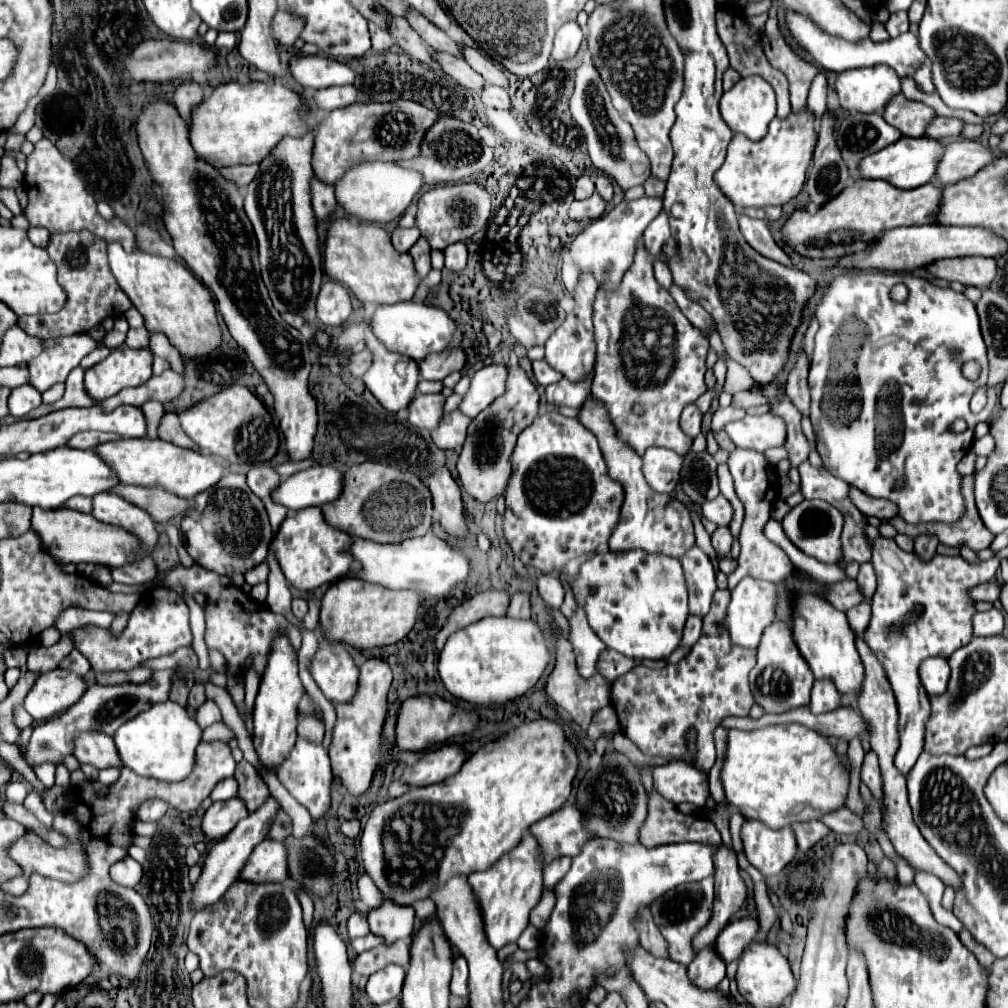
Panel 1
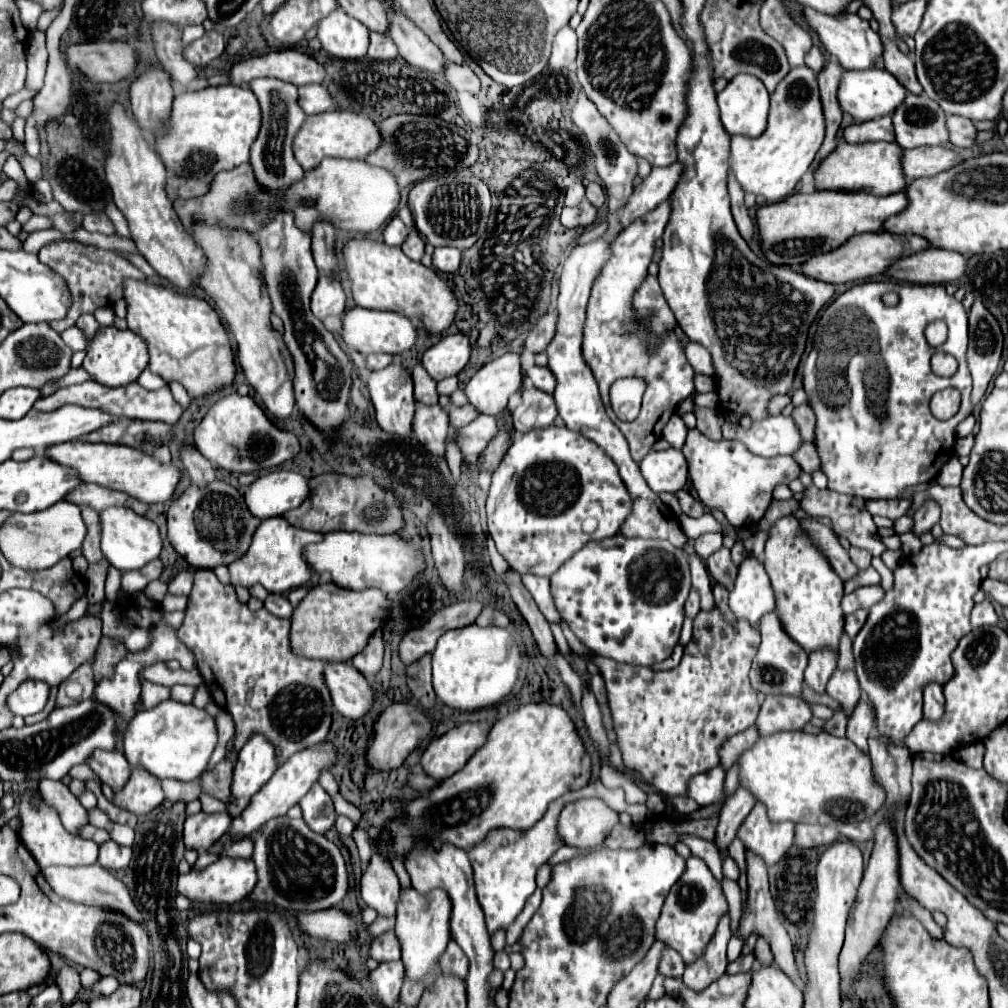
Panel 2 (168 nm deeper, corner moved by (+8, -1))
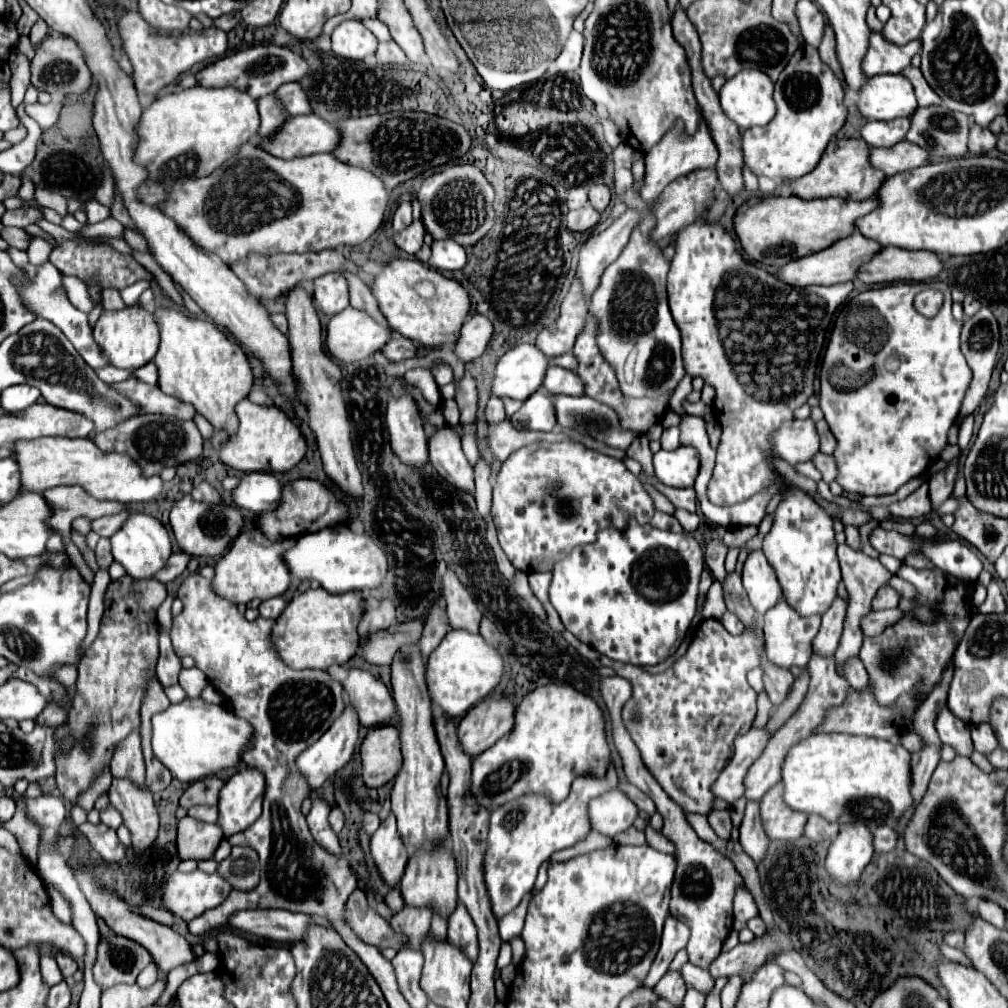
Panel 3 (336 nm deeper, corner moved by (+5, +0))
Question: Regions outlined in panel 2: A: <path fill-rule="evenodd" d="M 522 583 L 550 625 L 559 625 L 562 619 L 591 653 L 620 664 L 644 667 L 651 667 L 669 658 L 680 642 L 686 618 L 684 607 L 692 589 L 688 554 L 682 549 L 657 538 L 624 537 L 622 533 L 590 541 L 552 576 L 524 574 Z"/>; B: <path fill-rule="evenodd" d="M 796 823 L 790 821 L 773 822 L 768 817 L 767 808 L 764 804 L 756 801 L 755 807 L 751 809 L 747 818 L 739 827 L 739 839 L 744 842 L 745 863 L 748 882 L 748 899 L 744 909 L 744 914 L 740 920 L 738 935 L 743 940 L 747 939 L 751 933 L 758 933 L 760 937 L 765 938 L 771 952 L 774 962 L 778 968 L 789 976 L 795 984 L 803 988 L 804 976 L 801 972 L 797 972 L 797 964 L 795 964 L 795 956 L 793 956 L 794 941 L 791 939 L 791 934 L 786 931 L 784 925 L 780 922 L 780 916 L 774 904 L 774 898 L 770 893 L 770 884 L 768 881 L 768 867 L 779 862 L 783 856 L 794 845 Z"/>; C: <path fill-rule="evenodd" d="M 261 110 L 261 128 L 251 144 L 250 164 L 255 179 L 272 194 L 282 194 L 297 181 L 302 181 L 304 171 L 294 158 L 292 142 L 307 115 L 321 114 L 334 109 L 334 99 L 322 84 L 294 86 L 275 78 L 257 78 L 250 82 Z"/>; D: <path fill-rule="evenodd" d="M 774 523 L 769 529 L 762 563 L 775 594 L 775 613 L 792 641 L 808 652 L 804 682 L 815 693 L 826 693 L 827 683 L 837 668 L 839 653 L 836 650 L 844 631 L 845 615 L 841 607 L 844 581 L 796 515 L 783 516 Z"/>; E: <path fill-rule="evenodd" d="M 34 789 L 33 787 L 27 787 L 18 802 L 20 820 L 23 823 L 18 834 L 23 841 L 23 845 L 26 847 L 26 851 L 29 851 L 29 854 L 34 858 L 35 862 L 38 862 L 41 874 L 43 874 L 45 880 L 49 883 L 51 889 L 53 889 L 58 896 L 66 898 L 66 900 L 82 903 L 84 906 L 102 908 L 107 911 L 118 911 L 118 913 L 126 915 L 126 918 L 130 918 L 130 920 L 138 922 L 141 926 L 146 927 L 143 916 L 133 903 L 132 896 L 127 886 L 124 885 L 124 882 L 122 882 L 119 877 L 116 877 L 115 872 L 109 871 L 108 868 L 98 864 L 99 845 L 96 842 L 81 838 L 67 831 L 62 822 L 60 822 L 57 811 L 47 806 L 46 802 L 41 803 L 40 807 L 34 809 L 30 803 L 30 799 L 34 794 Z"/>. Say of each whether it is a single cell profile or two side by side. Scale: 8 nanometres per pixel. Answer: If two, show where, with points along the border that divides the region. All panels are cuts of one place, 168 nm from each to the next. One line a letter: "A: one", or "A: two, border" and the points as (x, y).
A: two, border (550, 577), (550, 595), (561, 618)
B: two, border (746, 849), (748, 848), (754, 852), (768, 866)
C: two, border (298, 87), (297, 103), (306, 115)
D: two, border (835, 651), (829, 647), (824, 647), (808, 653)
E: two, border (97, 863), (74, 866), (46, 865), (40, 869)

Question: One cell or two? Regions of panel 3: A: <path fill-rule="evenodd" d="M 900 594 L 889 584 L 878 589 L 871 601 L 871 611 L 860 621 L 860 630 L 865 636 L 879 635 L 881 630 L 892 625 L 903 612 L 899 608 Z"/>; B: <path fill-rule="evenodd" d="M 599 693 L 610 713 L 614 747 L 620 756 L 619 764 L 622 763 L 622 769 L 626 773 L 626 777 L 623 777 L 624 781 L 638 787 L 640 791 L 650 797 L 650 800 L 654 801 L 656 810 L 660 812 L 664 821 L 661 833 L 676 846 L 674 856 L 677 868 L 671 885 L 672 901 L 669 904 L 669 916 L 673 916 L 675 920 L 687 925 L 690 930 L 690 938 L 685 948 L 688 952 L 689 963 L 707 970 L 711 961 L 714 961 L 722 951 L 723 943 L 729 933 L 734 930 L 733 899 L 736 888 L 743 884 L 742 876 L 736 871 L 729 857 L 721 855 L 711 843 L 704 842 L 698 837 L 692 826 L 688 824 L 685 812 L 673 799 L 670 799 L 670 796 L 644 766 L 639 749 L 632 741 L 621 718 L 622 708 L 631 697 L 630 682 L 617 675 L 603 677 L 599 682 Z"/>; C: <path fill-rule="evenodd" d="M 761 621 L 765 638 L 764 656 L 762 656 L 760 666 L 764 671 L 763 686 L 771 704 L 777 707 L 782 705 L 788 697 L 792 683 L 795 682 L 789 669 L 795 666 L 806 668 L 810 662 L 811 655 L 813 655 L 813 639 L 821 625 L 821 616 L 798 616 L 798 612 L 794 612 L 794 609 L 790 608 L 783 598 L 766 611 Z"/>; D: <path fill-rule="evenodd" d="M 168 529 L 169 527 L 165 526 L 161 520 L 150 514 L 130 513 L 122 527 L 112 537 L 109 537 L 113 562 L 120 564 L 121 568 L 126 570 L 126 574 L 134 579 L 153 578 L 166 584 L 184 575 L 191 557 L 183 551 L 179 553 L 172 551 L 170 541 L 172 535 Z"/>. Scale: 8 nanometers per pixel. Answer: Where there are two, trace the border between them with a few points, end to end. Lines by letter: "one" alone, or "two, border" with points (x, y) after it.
A: two, border (898, 608), (890, 607), (871, 610)
B: one
C: two, border (764, 655), (769, 662), (777, 667), (788, 670)
D: two, border (172, 551), (164, 564), (153, 577)

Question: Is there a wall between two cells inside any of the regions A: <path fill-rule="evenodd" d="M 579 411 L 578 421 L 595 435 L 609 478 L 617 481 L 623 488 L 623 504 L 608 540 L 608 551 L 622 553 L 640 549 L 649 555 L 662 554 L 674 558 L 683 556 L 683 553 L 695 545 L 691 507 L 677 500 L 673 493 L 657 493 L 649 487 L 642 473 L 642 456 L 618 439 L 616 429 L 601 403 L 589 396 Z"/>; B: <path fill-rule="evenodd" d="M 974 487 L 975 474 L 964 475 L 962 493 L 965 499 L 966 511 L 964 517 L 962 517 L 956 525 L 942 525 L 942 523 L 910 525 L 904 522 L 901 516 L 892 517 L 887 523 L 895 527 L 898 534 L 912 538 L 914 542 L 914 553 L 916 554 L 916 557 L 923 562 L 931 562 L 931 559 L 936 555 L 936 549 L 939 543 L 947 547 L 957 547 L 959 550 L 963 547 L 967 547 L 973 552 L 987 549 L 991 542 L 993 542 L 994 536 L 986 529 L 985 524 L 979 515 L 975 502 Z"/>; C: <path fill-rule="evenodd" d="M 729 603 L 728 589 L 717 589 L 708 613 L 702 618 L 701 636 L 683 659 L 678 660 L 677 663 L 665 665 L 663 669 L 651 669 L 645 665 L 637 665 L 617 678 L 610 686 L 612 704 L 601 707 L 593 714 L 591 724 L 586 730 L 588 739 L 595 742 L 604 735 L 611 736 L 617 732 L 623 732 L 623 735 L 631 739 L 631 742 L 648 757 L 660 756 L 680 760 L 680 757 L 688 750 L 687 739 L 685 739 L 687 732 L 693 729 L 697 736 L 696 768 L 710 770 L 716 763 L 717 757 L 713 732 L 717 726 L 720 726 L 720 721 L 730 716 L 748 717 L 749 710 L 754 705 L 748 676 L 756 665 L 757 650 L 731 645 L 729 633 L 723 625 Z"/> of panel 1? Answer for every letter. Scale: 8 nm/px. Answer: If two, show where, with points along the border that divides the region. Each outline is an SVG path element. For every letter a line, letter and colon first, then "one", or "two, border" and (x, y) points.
A: one
B: two, border (913, 541), (920, 535), (928, 534), (932, 535), (939, 542)
C: two, border (612, 704), (617, 718), (620, 731)

